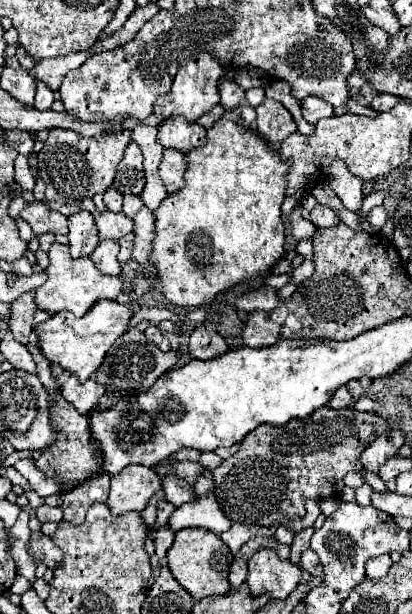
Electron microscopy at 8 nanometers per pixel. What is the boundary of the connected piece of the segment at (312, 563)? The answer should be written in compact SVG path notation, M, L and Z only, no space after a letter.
M311 548L303 552L303 556L301 556L301 568L305 572L309 572L311 576L315 576L315 578L323 578L323 566L321 566L317 554Z

